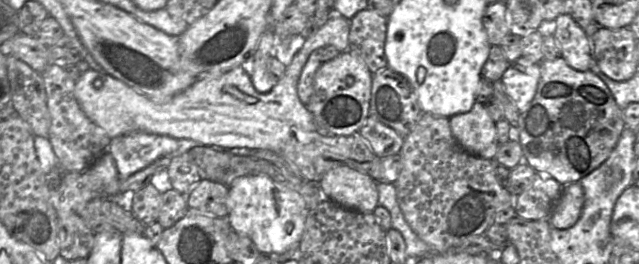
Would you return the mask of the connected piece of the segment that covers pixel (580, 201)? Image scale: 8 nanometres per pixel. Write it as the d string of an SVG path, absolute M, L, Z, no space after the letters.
M580 182L564 186L561 197L549 217L551 226L559 229L573 226L582 214L584 202L584 190Z

